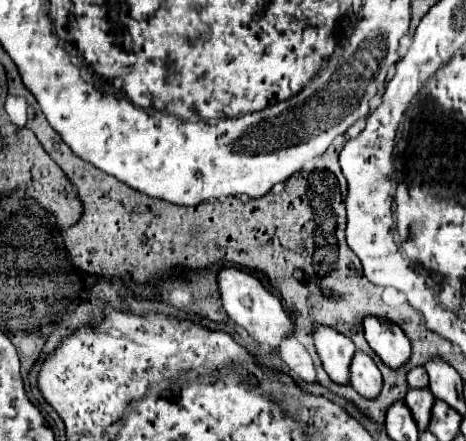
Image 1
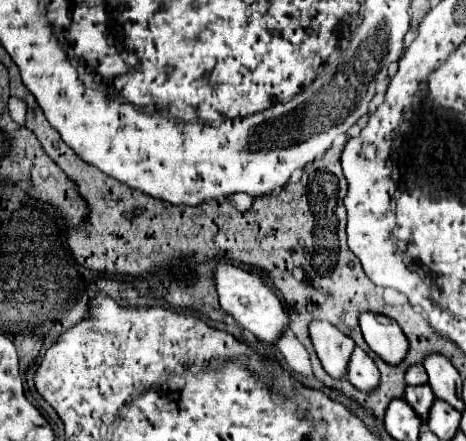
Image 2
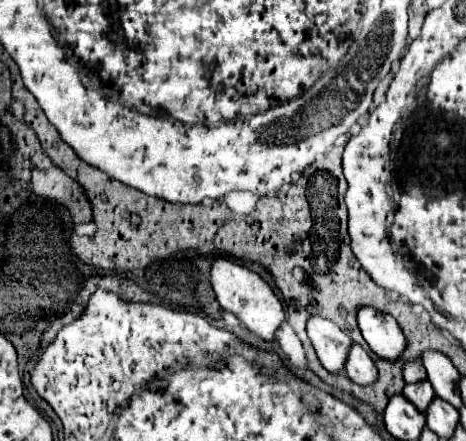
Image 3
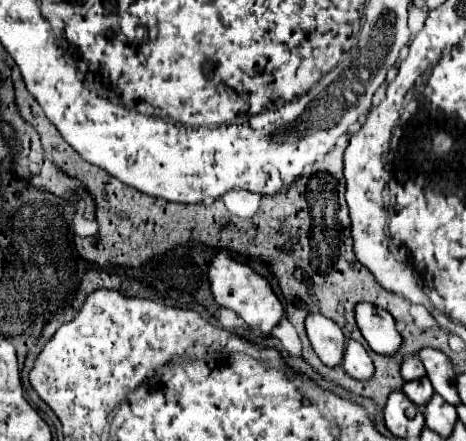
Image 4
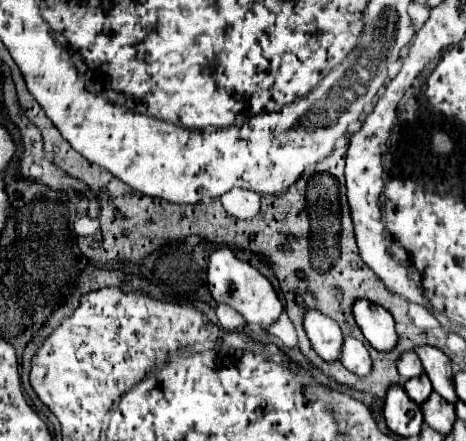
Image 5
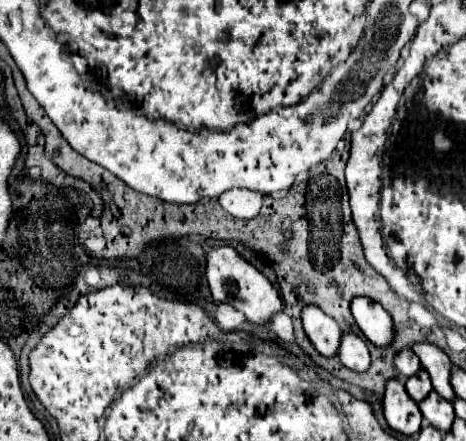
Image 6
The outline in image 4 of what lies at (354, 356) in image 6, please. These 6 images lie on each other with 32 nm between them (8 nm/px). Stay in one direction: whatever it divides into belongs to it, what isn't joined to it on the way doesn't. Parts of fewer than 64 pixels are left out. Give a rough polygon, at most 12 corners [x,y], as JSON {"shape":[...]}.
{"shape":[[348,340],[344,370],[360,382],[374,376],[364,346]]}

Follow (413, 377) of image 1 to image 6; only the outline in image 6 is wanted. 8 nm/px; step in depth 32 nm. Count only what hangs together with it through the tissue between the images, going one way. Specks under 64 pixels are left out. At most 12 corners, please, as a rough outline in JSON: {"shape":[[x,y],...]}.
{"shape":[[412,350],[396,356],[396,368],[402,380],[422,370],[418,356]]}

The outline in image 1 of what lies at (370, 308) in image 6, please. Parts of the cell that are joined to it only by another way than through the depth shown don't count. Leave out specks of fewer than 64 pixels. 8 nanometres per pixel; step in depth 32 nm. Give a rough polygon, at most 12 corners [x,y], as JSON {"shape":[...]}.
{"shape":[[368,316],[364,334],[388,368],[410,360],[410,340],[398,324]]}

